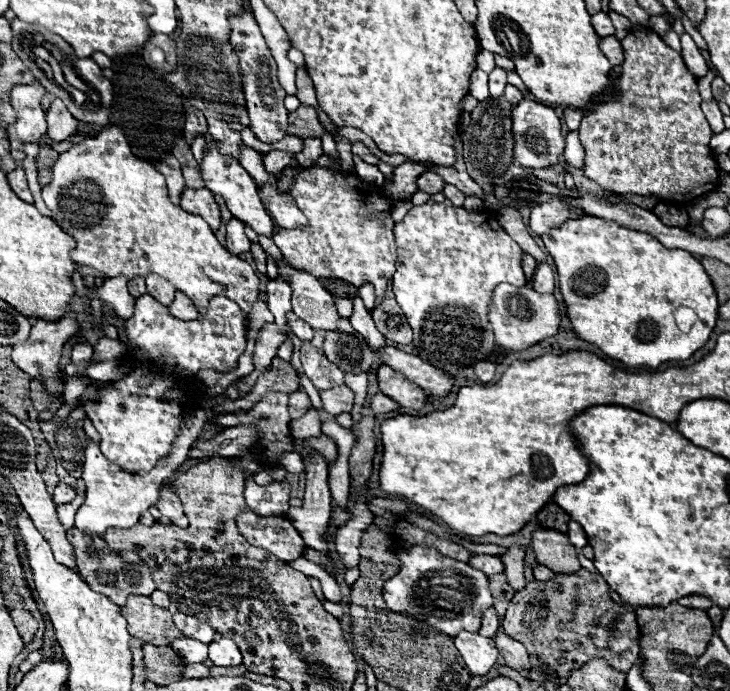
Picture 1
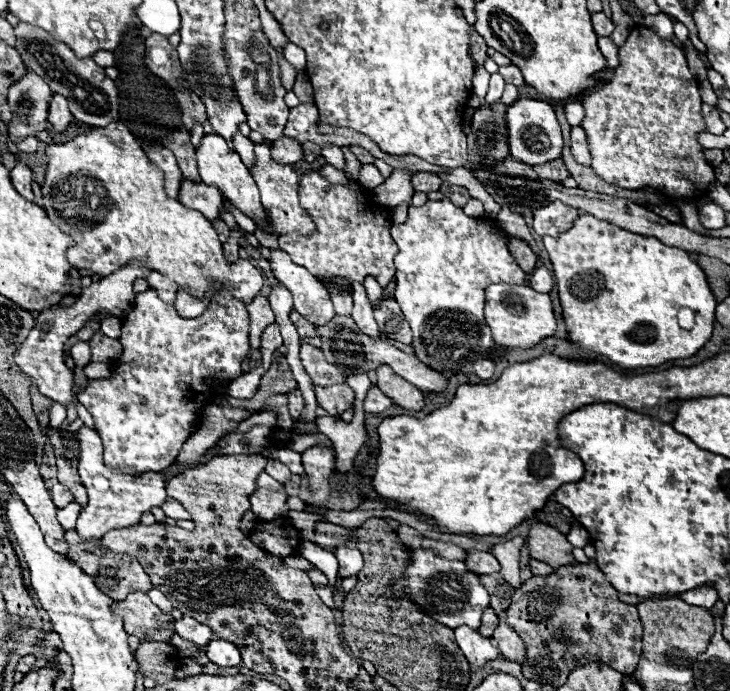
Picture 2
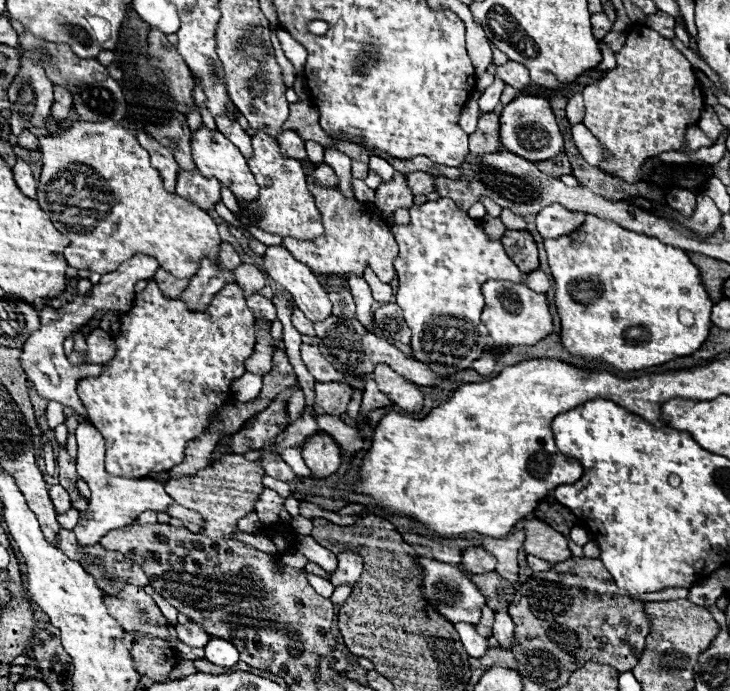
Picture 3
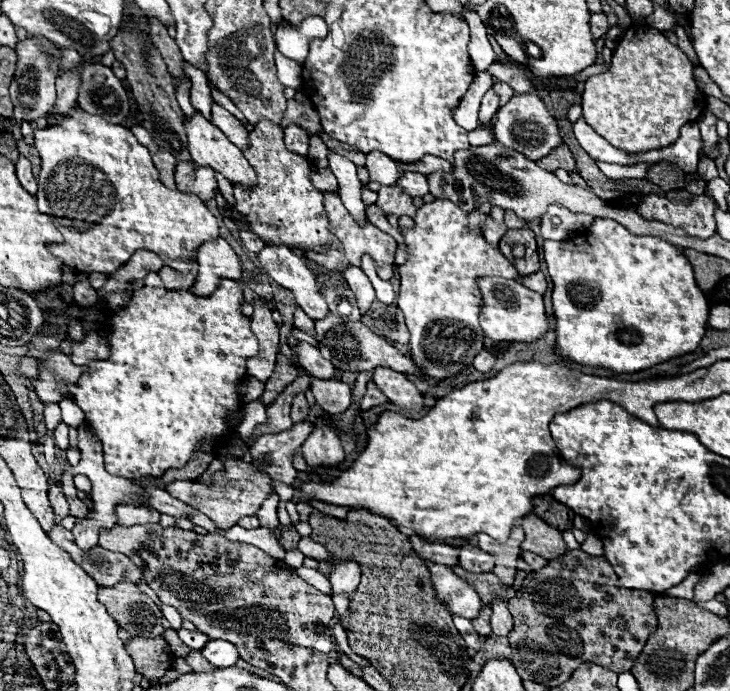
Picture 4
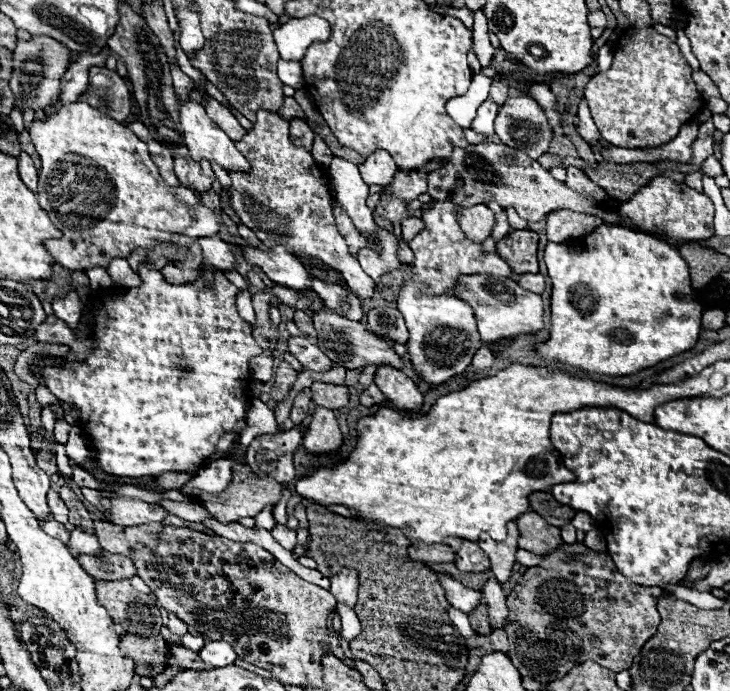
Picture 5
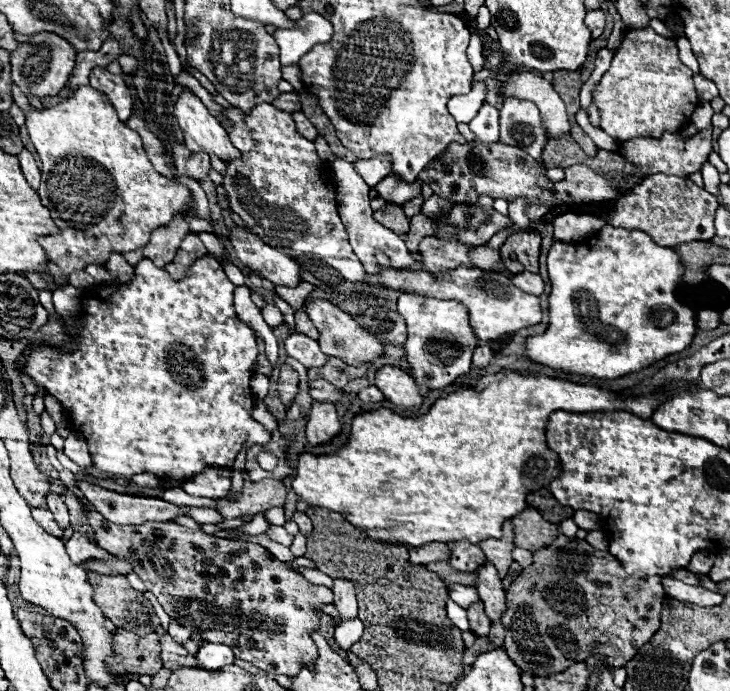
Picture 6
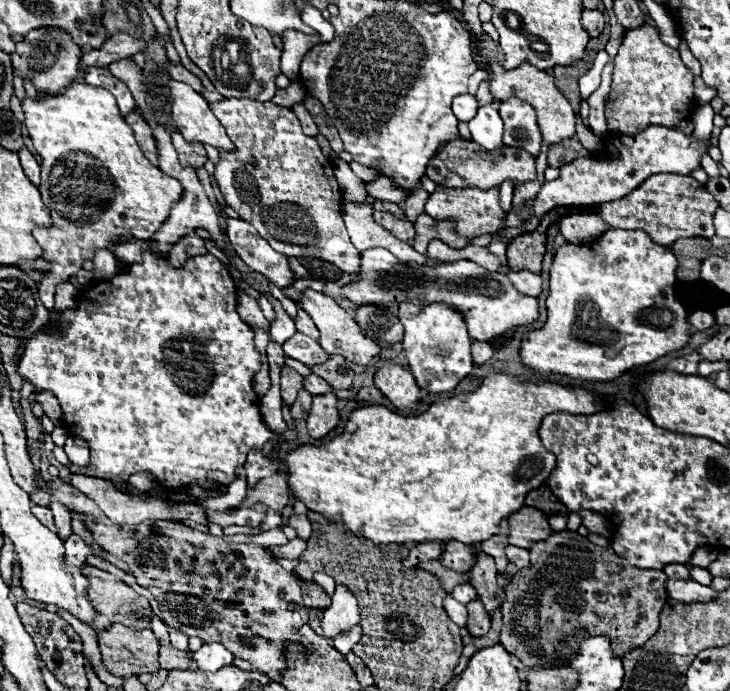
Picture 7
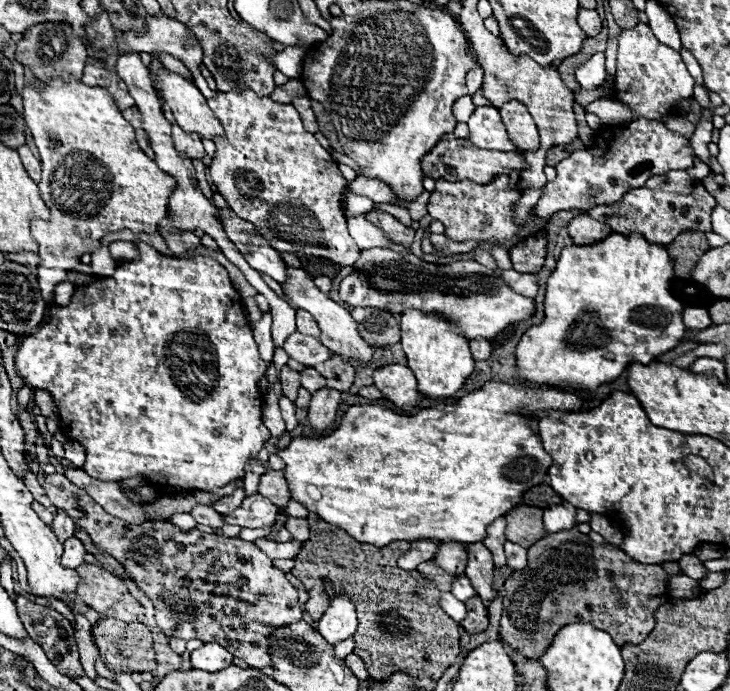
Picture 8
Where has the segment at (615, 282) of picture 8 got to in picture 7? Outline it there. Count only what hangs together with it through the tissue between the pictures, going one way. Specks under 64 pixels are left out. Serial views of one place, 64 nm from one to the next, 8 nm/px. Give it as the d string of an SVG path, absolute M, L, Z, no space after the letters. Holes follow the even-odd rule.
M610 228L606 230L602 236L586 242L586 244L564 244L556 250L554 260L552 260L552 268L550 268L550 294L546 298L546 308L548 308L548 320L544 324L542 330L534 330L528 332L522 340L522 362L528 368L534 368L536 372L546 372L546 374L562 374L562 376L570 376L570 378L578 378L578 380L590 380L590 382L600 382L600 380L614 380L618 376L622 376L624 372L638 368L638 366L646 366L662 356L666 356L668 352L674 350L682 350L690 336L692 336L692 326L688 324L688 310L676 300L674 294L674 284L676 284L676 268L678 268L678 260L676 256L670 252L670 248L654 244L650 240L650 236L642 230L618 230L618 228Z

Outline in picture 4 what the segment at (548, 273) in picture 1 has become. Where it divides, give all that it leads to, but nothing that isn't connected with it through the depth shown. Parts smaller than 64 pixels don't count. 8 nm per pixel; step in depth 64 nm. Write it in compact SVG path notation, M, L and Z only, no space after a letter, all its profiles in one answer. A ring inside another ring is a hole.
M536 272L536 274L530 274L530 276L524 276L524 278L522 278L522 284L524 284L526 288L538 292L538 294L544 294L544 292L546 292L546 286L548 286L546 276L544 276L542 272Z

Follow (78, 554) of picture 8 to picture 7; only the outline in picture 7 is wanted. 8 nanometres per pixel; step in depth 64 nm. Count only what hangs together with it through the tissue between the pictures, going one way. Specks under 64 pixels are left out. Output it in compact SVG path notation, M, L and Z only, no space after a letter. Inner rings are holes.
M72 534L64 544L66 544L66 564L70 564L70 566L80 568L80 566L84 566L86 558L94 554L92 548L76 534Z

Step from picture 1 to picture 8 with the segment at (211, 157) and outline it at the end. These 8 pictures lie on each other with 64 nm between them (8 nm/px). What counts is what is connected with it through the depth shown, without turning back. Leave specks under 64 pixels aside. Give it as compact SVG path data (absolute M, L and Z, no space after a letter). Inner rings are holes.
M162 70L158 74L158 84L164 102L172 108L176 124L186 134L198 132L200 138L210 138L210 140L214 140L216 136L224 136L220 120L210 112L206 98L192 82L184 80L178 74Z

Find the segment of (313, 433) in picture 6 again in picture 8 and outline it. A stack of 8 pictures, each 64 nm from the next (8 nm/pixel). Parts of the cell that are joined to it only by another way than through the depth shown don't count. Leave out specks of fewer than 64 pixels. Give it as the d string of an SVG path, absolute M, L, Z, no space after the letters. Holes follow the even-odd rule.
M322 388L312 396L310 410L308 410L308 422L314 434L320 434L334 424L336 412L338 412L338 400L340 400L340 392L332 388Z

